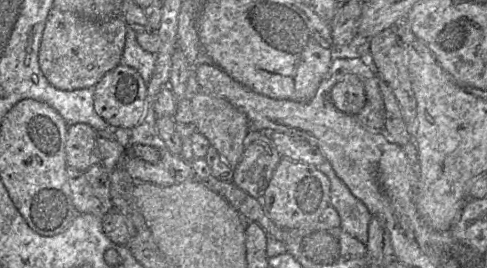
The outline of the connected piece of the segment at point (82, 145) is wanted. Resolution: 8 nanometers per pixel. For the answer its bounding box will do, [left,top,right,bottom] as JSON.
[65,123,98,172]

